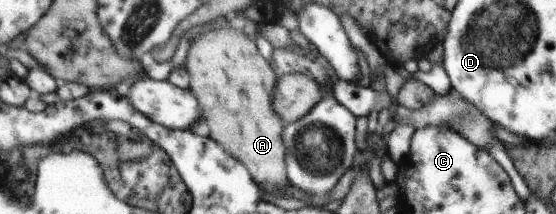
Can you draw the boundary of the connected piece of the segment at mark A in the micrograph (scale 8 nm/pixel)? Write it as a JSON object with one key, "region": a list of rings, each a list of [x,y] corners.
{"region":[[[229,21],[222,27],[213,27],[199,35],[189,47],[185,65],[192,76],[189,89],[196,93],[204,111],[204,131],[233,154],[233,157],[243,161],[243,165],[252,173],[256,183],[263,185],[263,191],[270,187],[285,187],[287,185],[287,167],[285,167],[287,149],[283,145],[283,137],[286,125],[281,116],[275,113],[276,109],[273,107],[279,76],[275,73],[270,61],[259,53],[255,40],[249,37],[241,27]]]}

